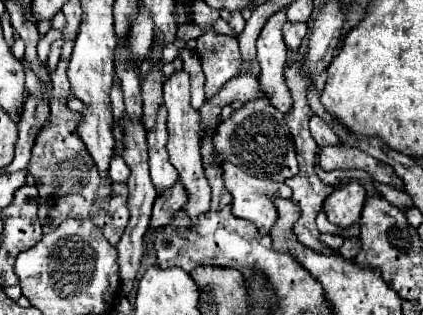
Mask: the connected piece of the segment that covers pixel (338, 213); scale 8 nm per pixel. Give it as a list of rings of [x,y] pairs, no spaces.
[[[347,183],[341,189],[335,189],[323,209],[327,213],[327,219],[341,227],[341,229],[349,229],[351,225],[355,225],[361,217],[361,209],[363,209],[363,201],[365,201],[365,189],[359,183]]]

